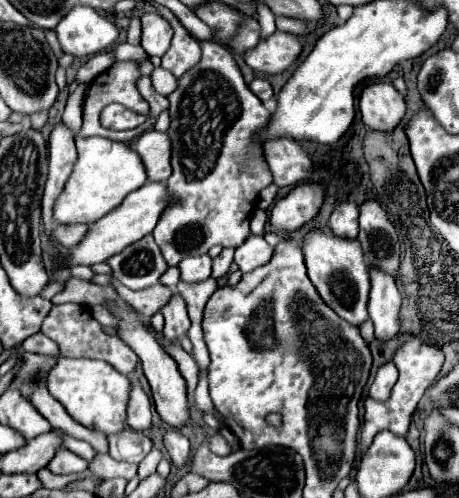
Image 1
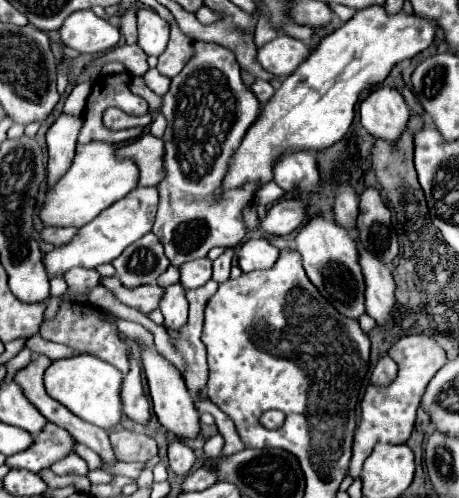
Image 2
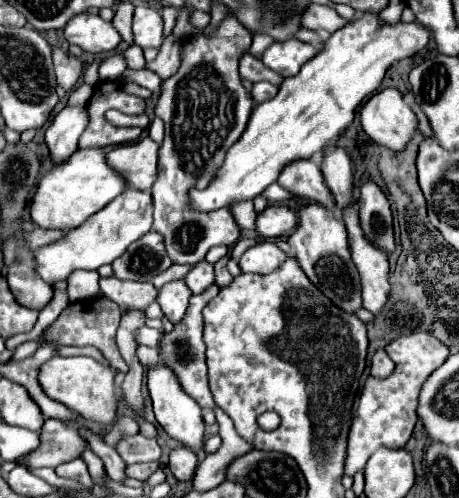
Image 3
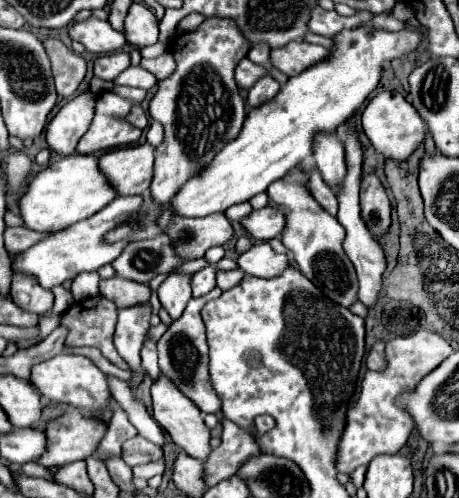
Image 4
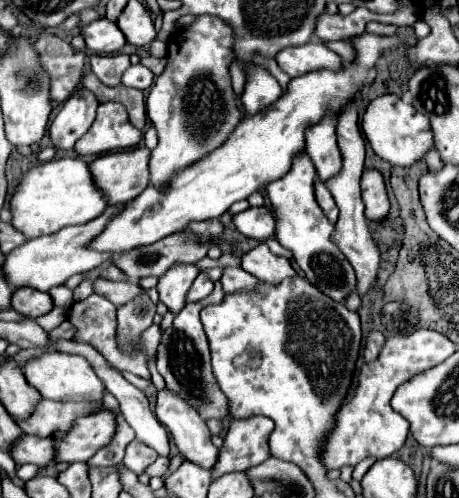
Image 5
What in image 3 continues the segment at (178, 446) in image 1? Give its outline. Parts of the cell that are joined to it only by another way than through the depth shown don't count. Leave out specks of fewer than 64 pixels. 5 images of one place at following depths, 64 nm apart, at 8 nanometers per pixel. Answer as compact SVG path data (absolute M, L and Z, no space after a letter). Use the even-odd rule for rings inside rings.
M188 448L172 450L172 454L170 454L170 470L176 476L176 480L192 482L196 468L198 468L198 458L196 458L196 454L192 450L188 450Z

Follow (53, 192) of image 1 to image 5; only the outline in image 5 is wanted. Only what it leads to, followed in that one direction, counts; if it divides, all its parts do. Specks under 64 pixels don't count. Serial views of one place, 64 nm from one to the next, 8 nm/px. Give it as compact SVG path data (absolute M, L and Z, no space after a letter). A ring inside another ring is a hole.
M78 88L62 106L50 126L50 138L56 148L72 148L74 142L90 128L96 116L98 100L86 88Z

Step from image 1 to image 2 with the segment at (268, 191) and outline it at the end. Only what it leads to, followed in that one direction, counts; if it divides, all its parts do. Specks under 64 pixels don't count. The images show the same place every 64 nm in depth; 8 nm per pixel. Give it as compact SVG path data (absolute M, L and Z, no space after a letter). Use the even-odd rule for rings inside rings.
M270 182L270 184L262 186L262 188L256 192L256 196L254 196L254 202L258 202L258 204L272 204L272 202L280 200L282 196L284 196L284 192L278 188L278 184Z

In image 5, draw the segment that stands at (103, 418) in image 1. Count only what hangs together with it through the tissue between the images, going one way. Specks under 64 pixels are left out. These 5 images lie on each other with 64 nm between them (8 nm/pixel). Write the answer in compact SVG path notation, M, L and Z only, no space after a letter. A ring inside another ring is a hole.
M62 352L40 354L24 364L24 376L26 376L28 384L32 388L36 388L42 394L42 398L48 398L48 400L62 400L62 402L66 402L66 400L74 400L74 402L102 400L104 384L82 356L62 354Z

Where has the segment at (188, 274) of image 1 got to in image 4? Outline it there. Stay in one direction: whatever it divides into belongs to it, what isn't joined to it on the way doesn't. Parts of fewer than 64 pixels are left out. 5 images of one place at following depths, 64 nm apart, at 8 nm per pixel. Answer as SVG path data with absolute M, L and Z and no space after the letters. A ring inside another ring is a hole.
M206 266L192 276L192 298L208 294L216 286L216 268Z

